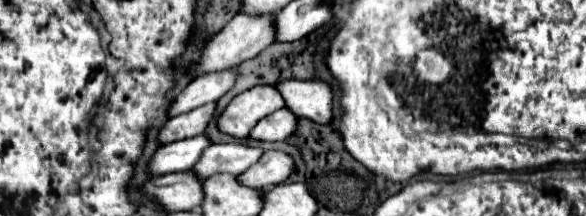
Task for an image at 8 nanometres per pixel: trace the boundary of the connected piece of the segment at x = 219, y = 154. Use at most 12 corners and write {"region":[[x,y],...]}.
{"region":[[210,145],[192,167],[198,181],[216,173],[244,173],[264,151]]}

